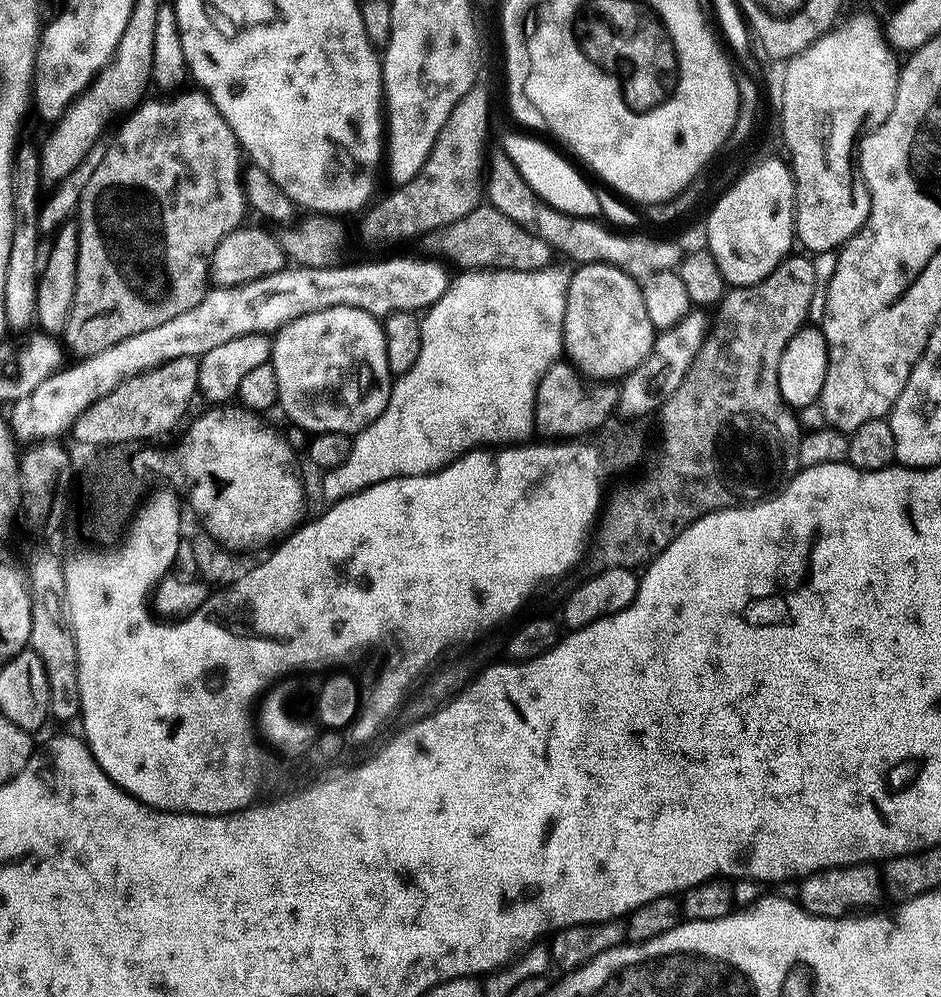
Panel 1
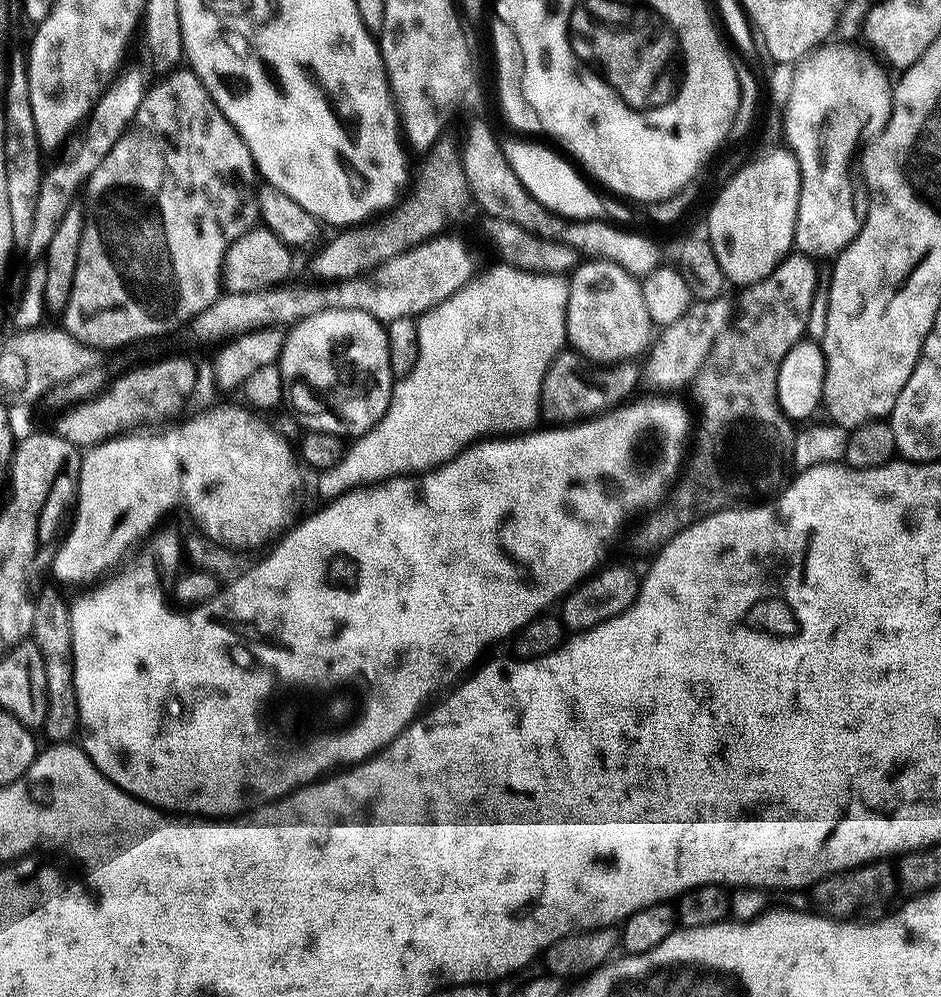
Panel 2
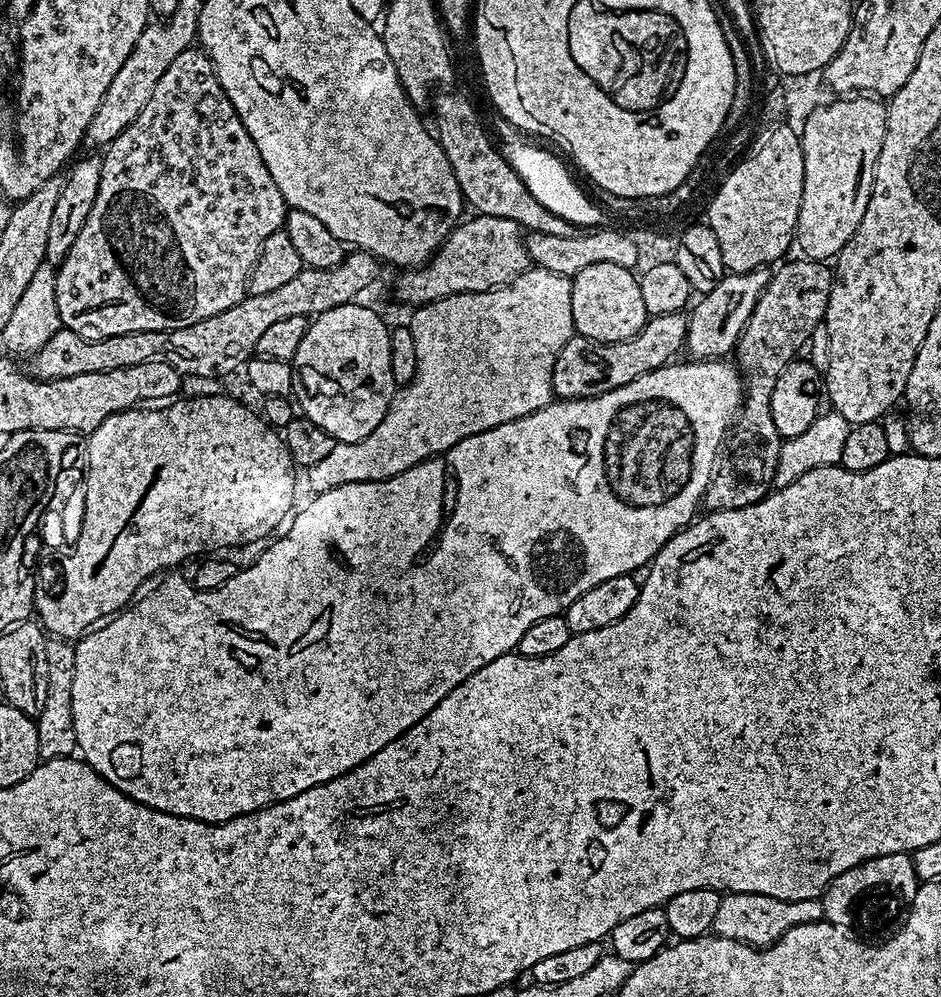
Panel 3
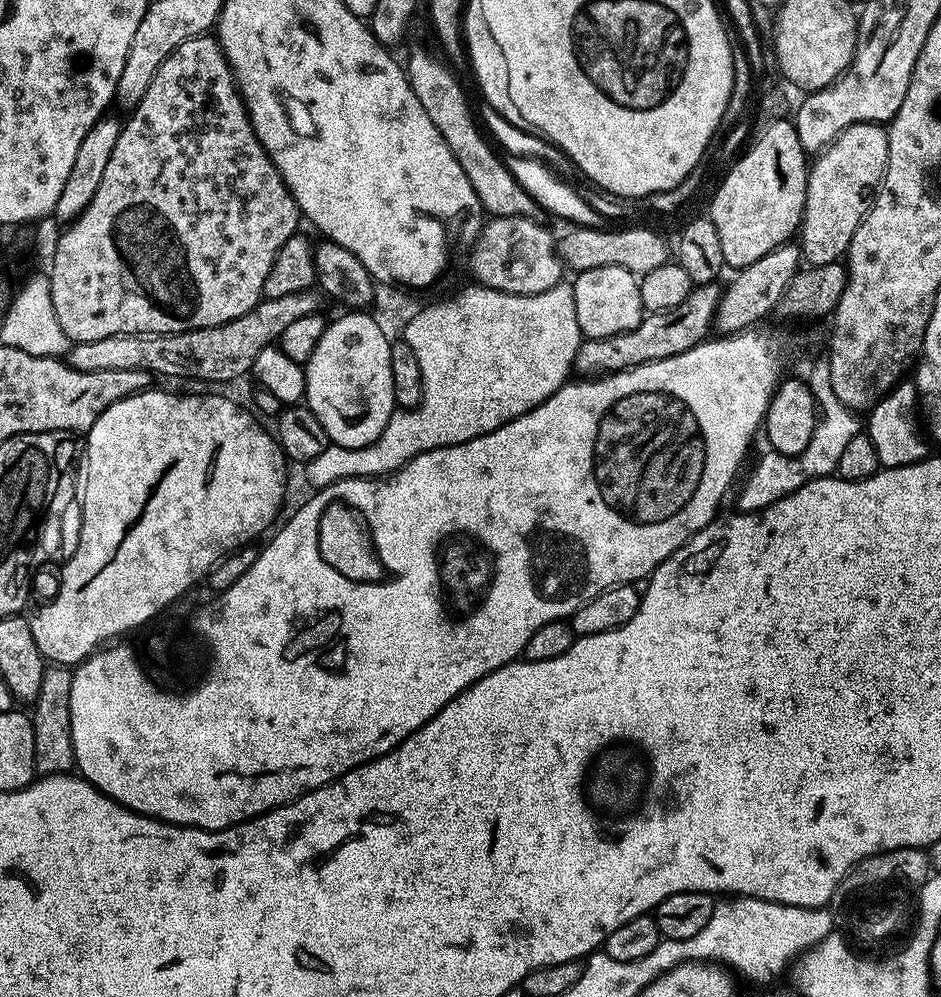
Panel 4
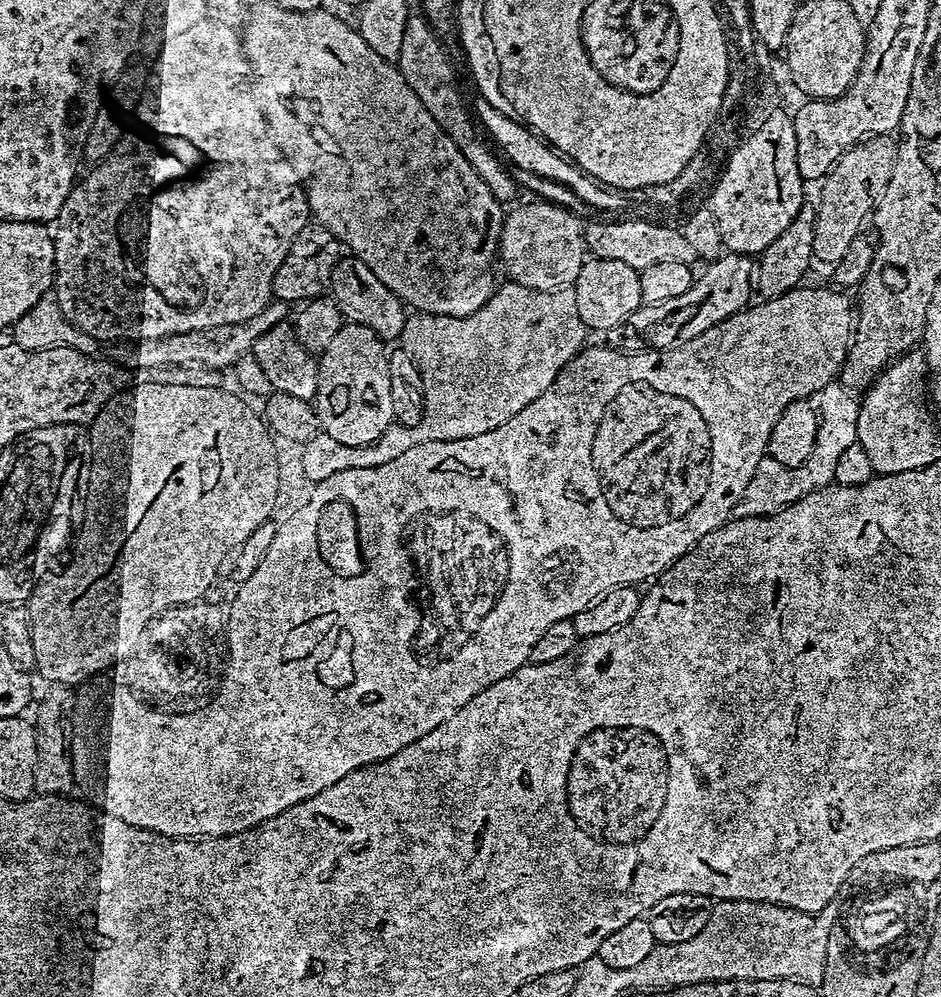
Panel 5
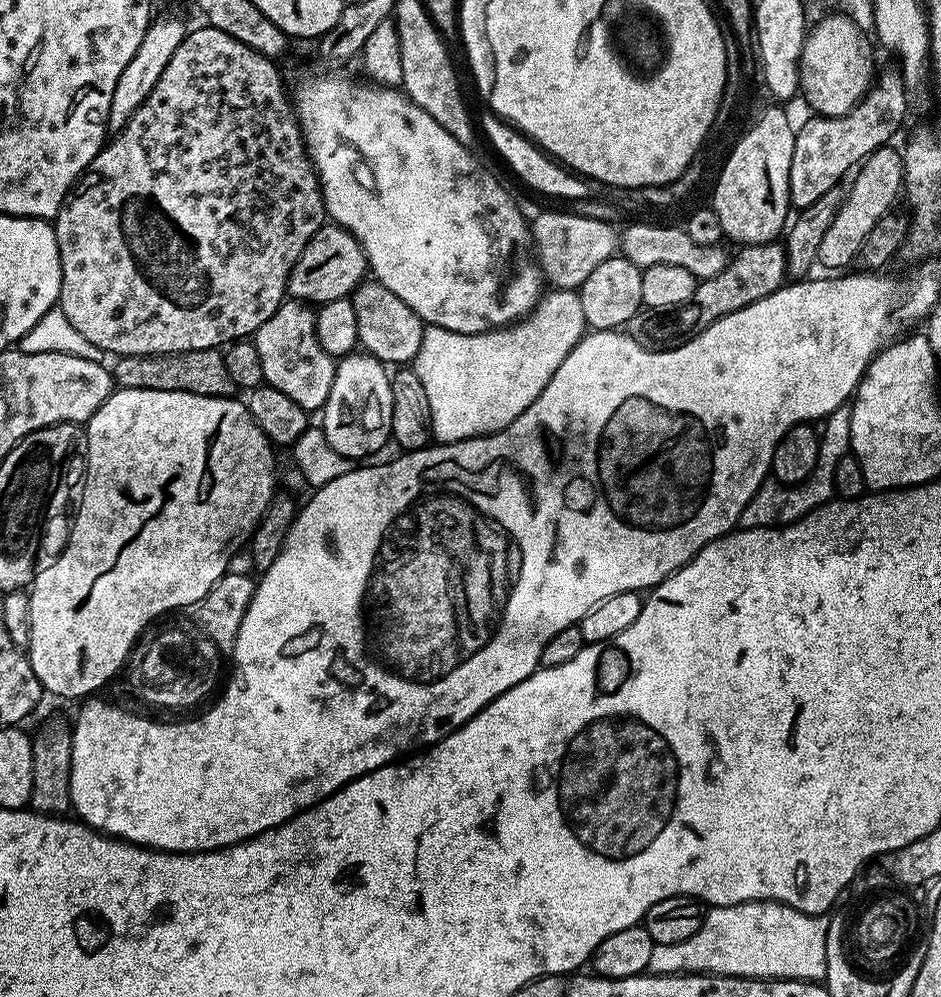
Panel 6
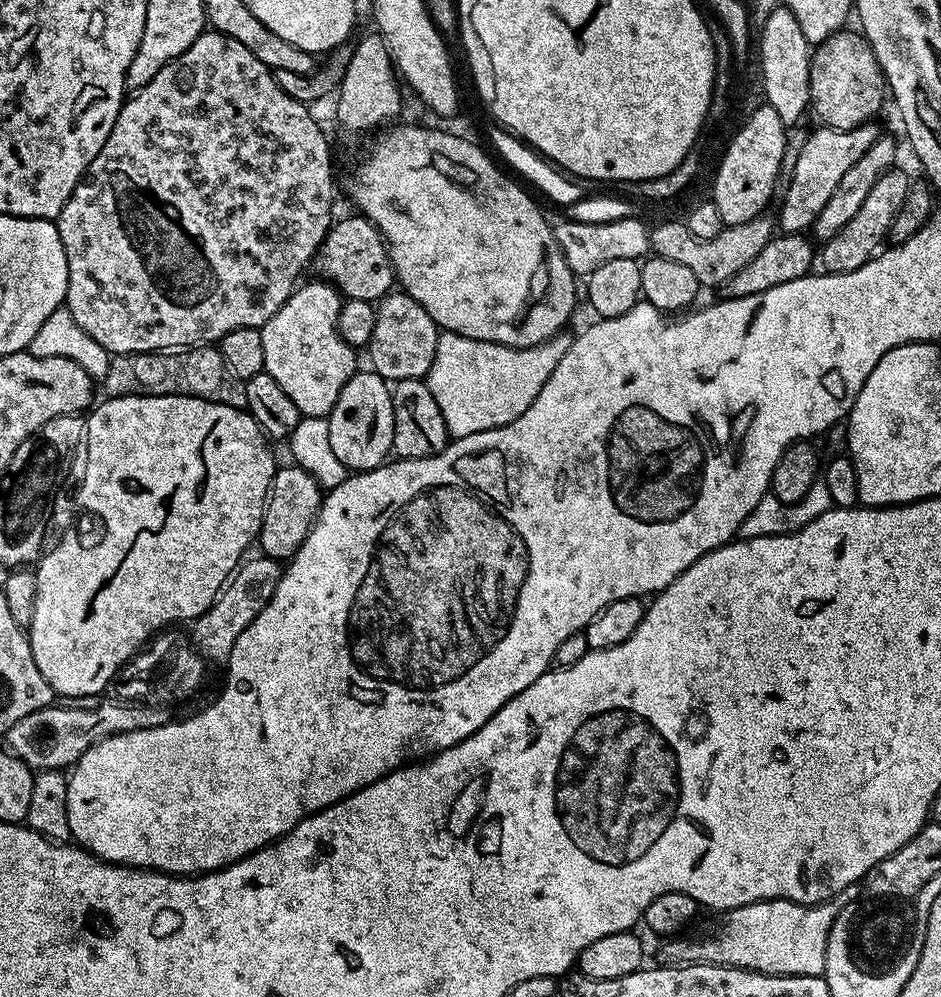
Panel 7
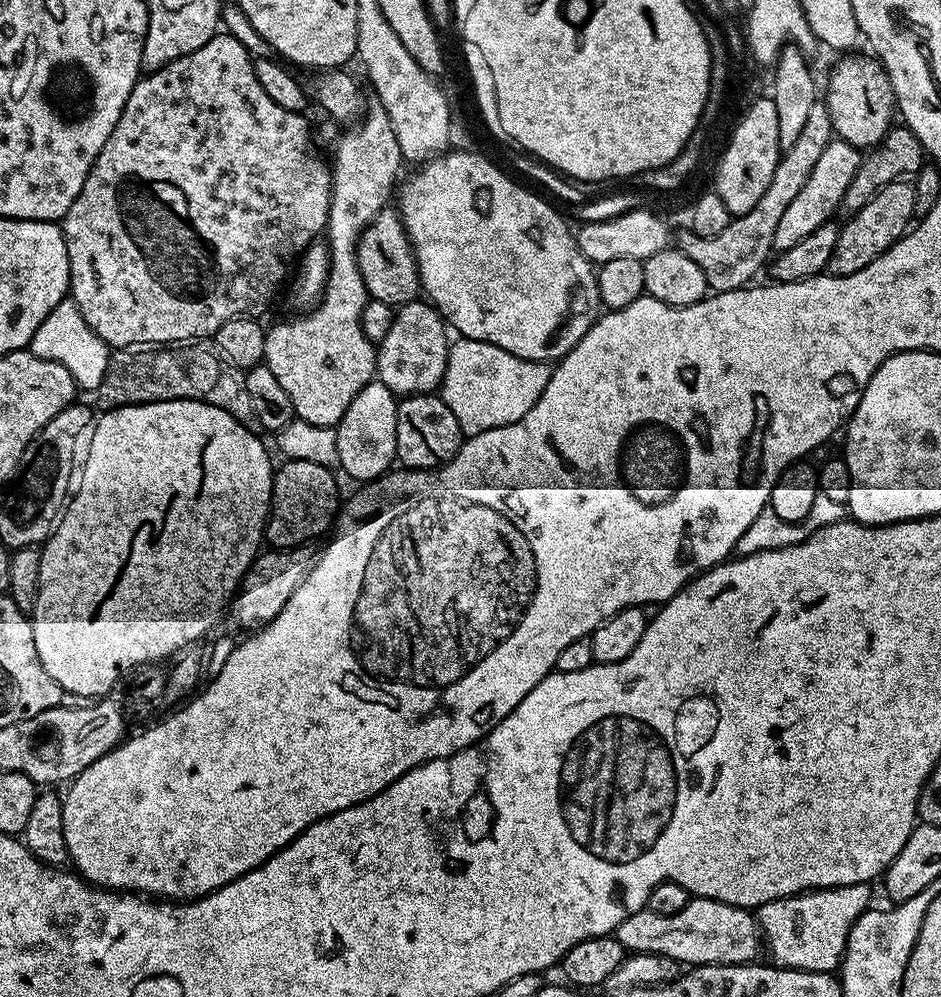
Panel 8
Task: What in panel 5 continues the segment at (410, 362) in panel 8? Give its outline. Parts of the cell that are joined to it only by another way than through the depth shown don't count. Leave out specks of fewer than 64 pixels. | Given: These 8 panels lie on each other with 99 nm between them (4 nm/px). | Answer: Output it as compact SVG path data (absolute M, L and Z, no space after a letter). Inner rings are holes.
M345 255L339 262L332 275L330 295L339 306L348 324L361 324L380 335L381 340L399 341L404 335L406 321L406 305L399 296L395 296L385 284L380 281L378 274L366 262L357 260L355 256Z

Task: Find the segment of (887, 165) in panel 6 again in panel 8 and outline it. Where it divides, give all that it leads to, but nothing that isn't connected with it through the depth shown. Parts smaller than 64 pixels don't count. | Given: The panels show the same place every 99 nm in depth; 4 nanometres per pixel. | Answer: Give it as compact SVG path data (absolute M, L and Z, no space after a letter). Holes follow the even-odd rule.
M901 178L890 182L866 206L862 206L848 221L843 221L840 237L834 246L827 271L834 276L849 276L874 262L884 251L894 246L905 232L909 231L916 211L916 185ZM913 216L913 220L912 220ZM912 220L912 221L911 221ZM909 223L909 224L908 224Z

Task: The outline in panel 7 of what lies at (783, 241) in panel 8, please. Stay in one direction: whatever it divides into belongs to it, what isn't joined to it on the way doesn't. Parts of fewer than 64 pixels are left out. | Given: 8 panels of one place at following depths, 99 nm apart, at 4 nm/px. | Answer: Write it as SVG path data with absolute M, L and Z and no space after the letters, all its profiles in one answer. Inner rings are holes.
M865 122L850 130L838 130L816 126L811 133L807 133L802 148L802 154L798 156L798 162L794 164L794 170L787 181L788 189L784 192L784 205L780 208L780 220L778 216L778 228L784 234L804 234L811 229L822 206L830 202L830 198L837 188L838 182L846 175L846 170L874 146L874 142L882 134L881 129L875 128L875 123Z

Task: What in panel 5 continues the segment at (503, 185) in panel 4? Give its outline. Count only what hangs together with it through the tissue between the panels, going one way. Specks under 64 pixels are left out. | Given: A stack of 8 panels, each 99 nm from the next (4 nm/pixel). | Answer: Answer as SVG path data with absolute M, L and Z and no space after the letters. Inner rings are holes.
M412 14L406 26L406 35L402 38L402 54L398 61L400 73L404 75L404 81L414 90L416 97L424 103L428 113L436 119L438 126L458 145L466 162L474 166L478 178L482 178L482 182L490 186L490 194L494 194L494 198L501 202L512 200L516 196L516 190L518 191L518 184L513 173L508 173L500 165L499 158L488 152L487 146L476 137L477 125L471 124L471 120L474 120L473 113L467 103L464 105L464 100L456 89L456 72L448 61L444 44L445 41L436 35L436 31L423 15Z

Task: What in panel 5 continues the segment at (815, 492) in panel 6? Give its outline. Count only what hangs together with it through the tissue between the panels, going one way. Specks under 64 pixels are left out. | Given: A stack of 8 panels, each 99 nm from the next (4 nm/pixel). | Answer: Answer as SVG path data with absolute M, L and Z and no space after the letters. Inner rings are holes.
M839 382L827 384L818 394L818 438L814 438L814 450L810 452L810 458L802 464L791 468L782 466L773 456L766 455L762 462L758 462L758 470L754 470L754 478L750 478L742 498L738 498L738 506L732 511L735 519L758 518L759 516L773 516L806 498L808 494L814 494L814 490L827 488L834 481L834 470L842 454L850 446L857 444L858 416L861 401L853 389L844 387Z

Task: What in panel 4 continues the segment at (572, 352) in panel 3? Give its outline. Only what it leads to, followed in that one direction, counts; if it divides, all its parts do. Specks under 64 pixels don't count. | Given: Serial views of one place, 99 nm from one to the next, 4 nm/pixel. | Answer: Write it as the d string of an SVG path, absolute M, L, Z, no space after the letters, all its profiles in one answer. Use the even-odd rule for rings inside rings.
M716 282L697 284L686 302L682 302L682 306L674 306L665 312L647 313L633 332L623 332L597 340L581 339L575 371L584 378L599 378L607 376L609 372L622 372L626 368L637 368L639 364L649 364L651 360L677 356L704 343L714 328L721 291L721 285Z

